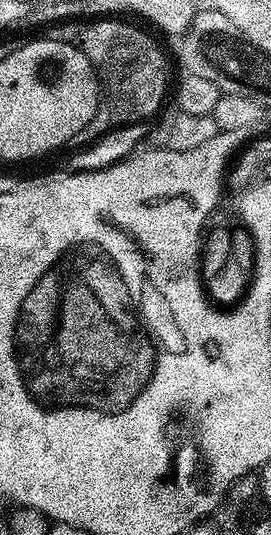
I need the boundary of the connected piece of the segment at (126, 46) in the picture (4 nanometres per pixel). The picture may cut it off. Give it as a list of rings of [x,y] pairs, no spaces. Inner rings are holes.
[[[95,20],[92,24],[84,23],[77,46],[85,58],[89,58],[99,80],[99,105],[89,126],[77,130],[72,138],[72,149],[79,150],[93,144],[114,128],[150,121],[150,116],[154,117],[164,107],[163,95],[169,92],[167,60],[153,37],[119,20]]]

